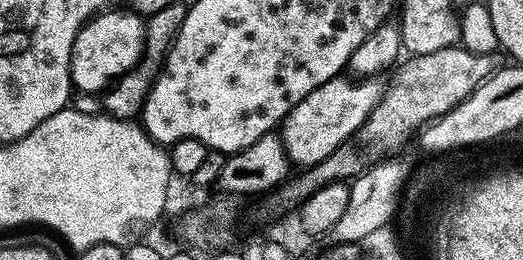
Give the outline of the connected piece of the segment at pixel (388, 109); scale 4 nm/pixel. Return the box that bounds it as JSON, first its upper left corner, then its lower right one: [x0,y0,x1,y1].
[333,49,493,181]

